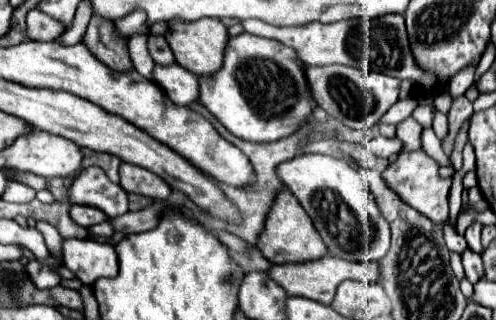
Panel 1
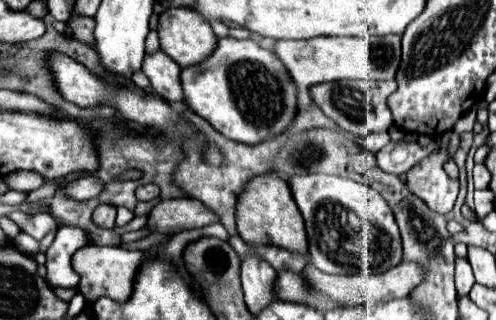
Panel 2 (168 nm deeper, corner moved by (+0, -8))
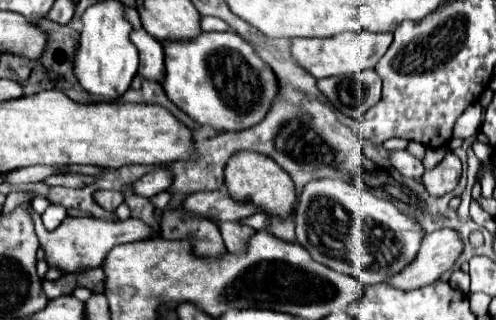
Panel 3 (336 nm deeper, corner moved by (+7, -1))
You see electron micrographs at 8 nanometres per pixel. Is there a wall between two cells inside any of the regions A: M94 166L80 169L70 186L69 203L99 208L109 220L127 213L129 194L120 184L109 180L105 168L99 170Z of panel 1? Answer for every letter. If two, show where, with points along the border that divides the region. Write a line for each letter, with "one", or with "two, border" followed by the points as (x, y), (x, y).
A: one

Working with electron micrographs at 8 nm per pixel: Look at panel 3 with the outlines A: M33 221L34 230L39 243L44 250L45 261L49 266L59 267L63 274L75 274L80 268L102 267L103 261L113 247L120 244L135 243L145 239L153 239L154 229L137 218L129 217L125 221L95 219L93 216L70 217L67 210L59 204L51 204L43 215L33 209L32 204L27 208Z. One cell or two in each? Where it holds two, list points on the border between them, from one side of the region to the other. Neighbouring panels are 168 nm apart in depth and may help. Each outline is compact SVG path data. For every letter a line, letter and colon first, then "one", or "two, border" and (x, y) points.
A: two, border (41, 215), (42, 224), (48, 230), (55, 228), (67, 216)

